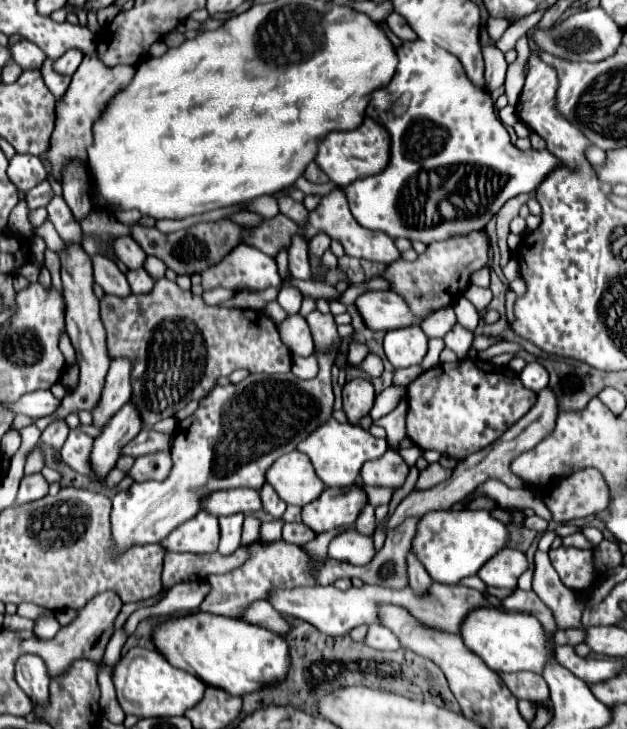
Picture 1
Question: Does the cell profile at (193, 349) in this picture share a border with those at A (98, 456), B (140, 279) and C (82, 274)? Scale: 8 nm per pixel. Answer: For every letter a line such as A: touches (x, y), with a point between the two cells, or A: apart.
A: touches (137, 412)
B: touches (145, 292)
C: touches (104, 329)

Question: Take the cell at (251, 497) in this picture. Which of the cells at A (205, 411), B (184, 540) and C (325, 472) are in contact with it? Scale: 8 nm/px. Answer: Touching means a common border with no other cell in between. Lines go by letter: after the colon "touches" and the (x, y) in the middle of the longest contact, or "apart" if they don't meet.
A: touches (231, 489)
B: touches (210, 513)
C: apart

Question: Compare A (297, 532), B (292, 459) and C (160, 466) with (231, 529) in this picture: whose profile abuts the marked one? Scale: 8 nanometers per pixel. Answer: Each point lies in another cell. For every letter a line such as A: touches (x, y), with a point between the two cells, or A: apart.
A: apart
B: apart
C: apart

